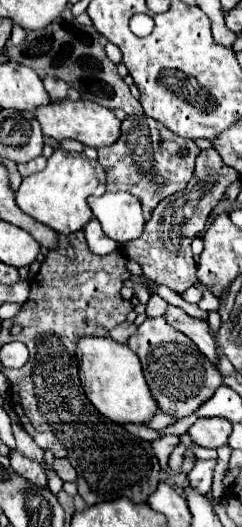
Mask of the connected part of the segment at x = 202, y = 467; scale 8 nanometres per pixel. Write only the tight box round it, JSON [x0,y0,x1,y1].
[188,461,216,495]

